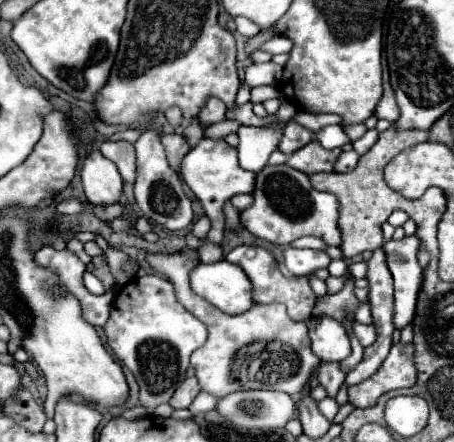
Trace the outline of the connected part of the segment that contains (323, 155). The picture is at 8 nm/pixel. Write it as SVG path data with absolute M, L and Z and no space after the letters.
M312 141L306 147L292 153L286 163L306 175L320 173L320 171L328 173L334 169L334 161L338 159L340 153L342 153L342 149L322 149L322 145L318 145L318 141Z

